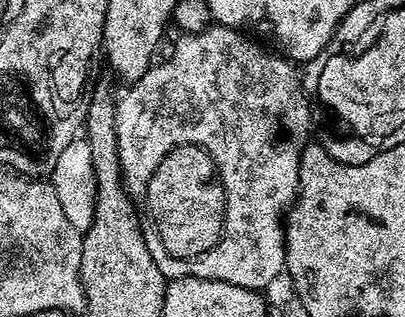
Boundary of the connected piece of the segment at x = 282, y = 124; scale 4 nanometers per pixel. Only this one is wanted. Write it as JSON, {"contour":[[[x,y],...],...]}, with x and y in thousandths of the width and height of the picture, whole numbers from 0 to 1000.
{"contour":[[[521,73],[491,104],[452,104],[444,120],[422,180],[375,202],[360,237],[331,259],[306,306],[291,309],[284,397],[304,587],[314,593],[326,634],[353,640],[368,571],[412,483],[440,457],[491,457],[531,505],[541,562],[560,609],[560,662],[543,760],[514,798],[472,820],[430,814],[410,798],[373,688],[353,678],[343,700],[358,741],[358,779],[368,779],[368,804],[378,804],[378,830],[388,830],[398,868],[422,886],[484,874],[575,893],[585,905],[632,918],[657,915],[657,899],[674,896],[704,861],[704,688],[738,618],[738,505],[751,464],[763,454],[765,432],[758,429],[768,420],[770,322],[751,246],[711,183],[686,164],[679,170],[647,155],[637,126],[563,79]]]}

